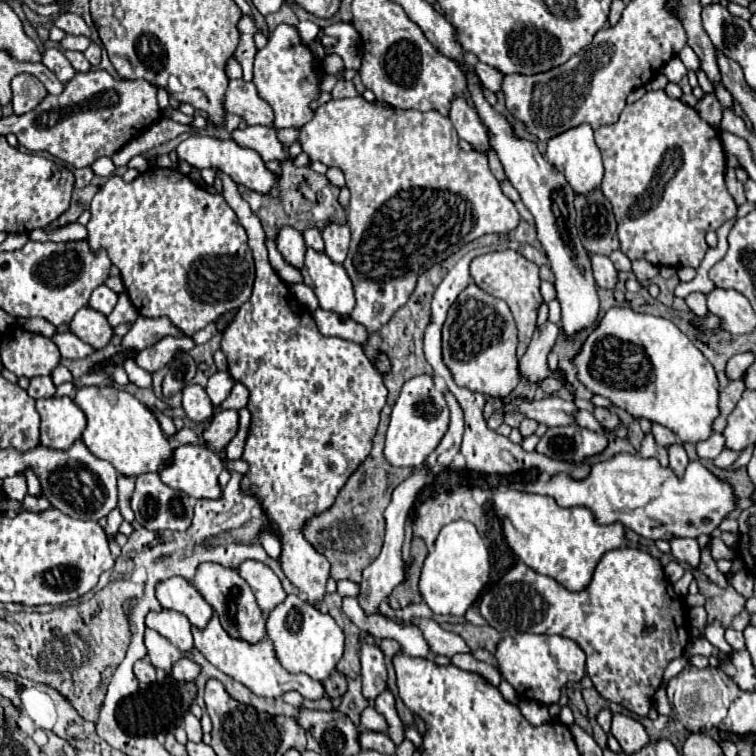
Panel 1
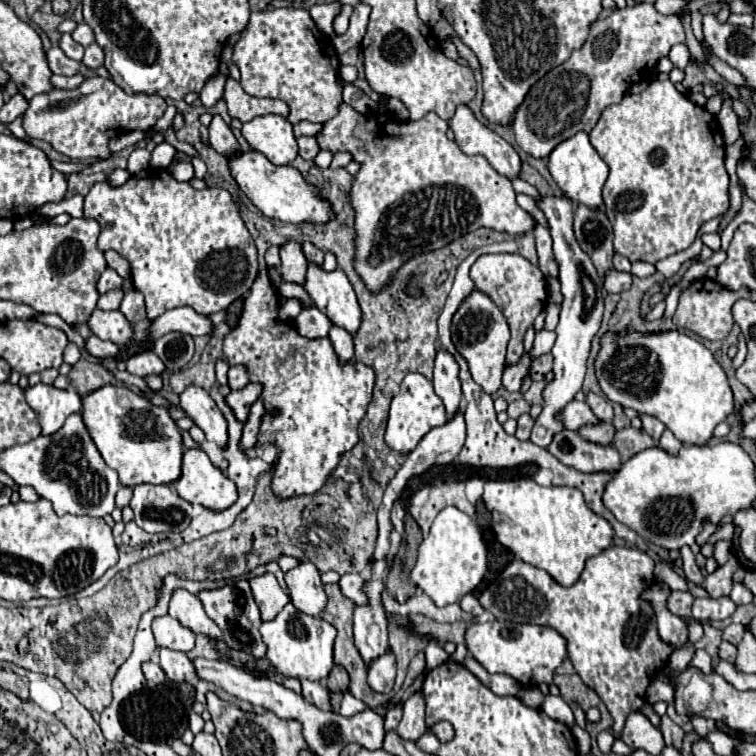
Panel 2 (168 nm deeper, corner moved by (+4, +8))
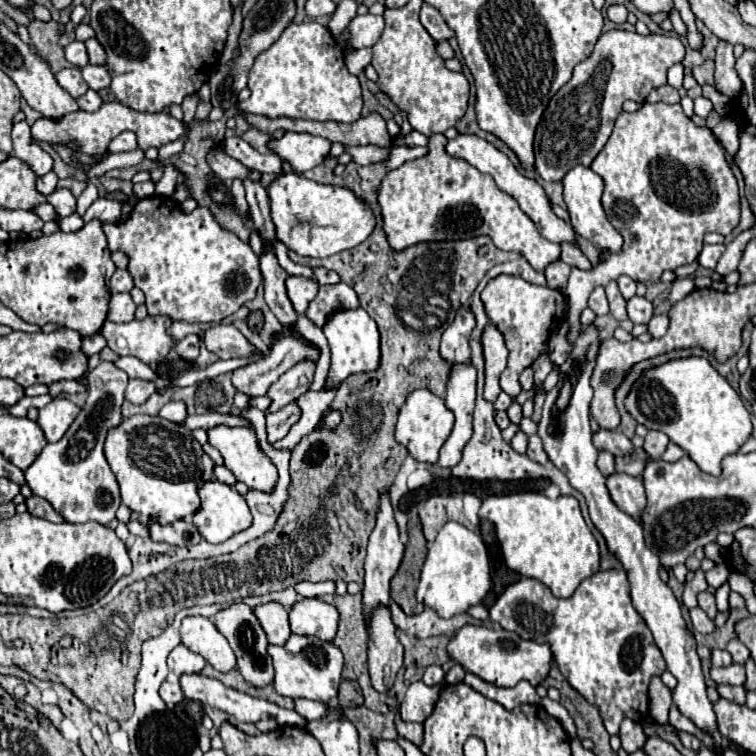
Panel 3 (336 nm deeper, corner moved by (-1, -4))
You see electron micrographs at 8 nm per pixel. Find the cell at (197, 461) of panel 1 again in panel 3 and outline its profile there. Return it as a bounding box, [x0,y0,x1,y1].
[194,480,252,544]

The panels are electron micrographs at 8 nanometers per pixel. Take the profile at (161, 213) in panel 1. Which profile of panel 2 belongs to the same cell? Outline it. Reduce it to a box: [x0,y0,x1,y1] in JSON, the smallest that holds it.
[85,168,259,318]

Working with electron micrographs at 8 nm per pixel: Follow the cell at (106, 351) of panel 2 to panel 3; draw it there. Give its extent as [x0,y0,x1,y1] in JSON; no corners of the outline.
[116,356,160,382]

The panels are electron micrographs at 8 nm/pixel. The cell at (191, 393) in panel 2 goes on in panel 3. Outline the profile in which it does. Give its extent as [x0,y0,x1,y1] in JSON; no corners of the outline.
[208,426,278,492]

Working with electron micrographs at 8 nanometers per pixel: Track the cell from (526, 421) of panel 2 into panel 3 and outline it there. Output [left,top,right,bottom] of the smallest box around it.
[526,434,548,464]

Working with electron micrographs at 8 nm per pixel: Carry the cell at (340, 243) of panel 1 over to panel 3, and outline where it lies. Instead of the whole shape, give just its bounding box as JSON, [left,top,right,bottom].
[306,282,360,328]

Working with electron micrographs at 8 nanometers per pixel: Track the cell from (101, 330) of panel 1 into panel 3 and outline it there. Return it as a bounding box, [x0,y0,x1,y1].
[100,316,174,364]

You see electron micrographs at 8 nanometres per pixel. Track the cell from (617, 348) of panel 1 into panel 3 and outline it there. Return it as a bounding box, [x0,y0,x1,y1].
[626,356,752,476]

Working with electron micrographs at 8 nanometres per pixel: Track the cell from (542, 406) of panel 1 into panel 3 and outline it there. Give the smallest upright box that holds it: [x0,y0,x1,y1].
[594,430,636,456]

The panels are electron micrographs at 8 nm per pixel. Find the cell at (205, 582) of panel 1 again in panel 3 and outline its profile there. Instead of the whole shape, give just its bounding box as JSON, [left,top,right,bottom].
[214,604,274,688]

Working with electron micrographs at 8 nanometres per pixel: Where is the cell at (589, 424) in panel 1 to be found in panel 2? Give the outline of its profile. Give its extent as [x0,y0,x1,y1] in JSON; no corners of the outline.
[579,422,615,444]

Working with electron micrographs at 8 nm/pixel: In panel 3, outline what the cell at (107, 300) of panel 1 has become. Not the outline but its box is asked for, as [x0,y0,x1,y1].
[110,270,134,294]

